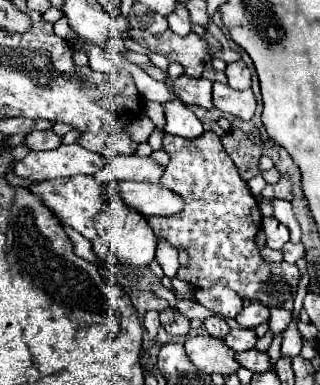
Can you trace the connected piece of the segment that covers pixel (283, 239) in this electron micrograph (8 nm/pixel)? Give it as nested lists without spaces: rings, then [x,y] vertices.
[[[273,216],[263,218],[263,232],[267,236],[267,246],[273,250],[281,250],[289,242],[289,228]]]

